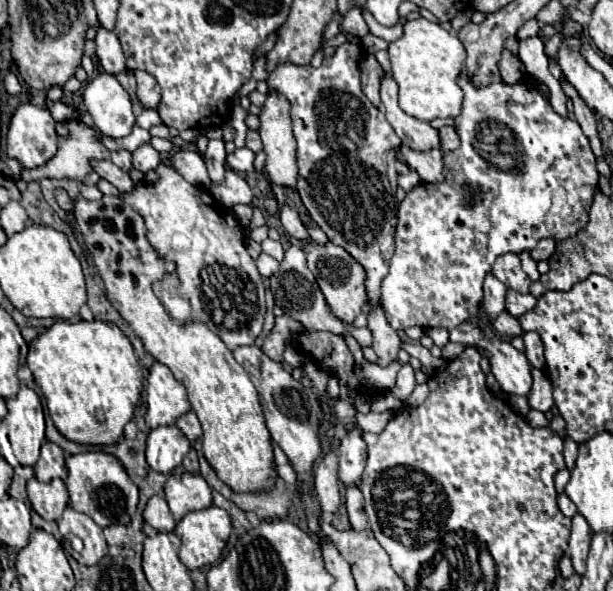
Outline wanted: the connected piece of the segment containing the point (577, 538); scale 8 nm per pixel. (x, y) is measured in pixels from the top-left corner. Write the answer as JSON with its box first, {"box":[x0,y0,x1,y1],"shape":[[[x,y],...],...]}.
{"box":[568,514,590,574],"shape":[[[576,514],[572,518],[572,534],[570,534],[570,542],[568,542],[568,556],[572,558],[574,570],[576,574],[584,574],[586,572],[586,558],[588,558],[588,548],[590,548],[590,526],[586,526],[586,518],[582,518],[582,514]]]}

